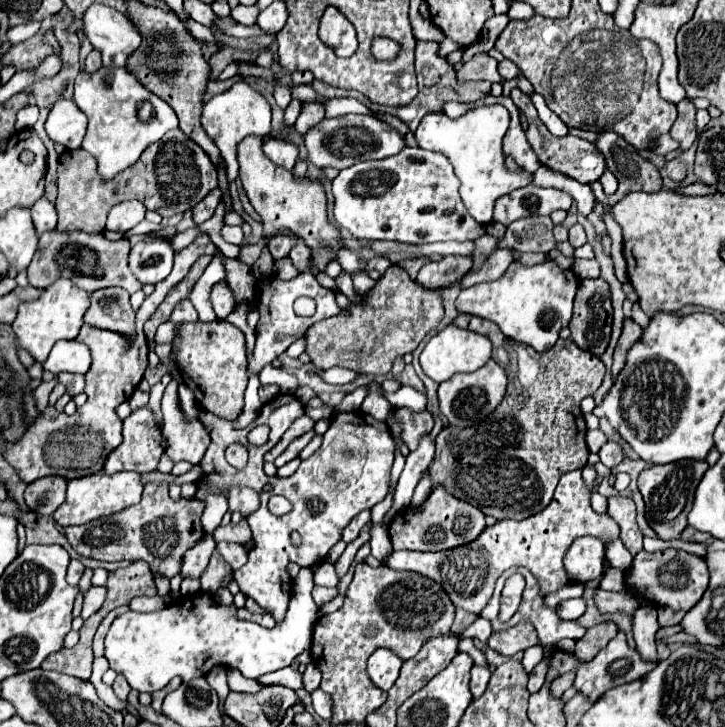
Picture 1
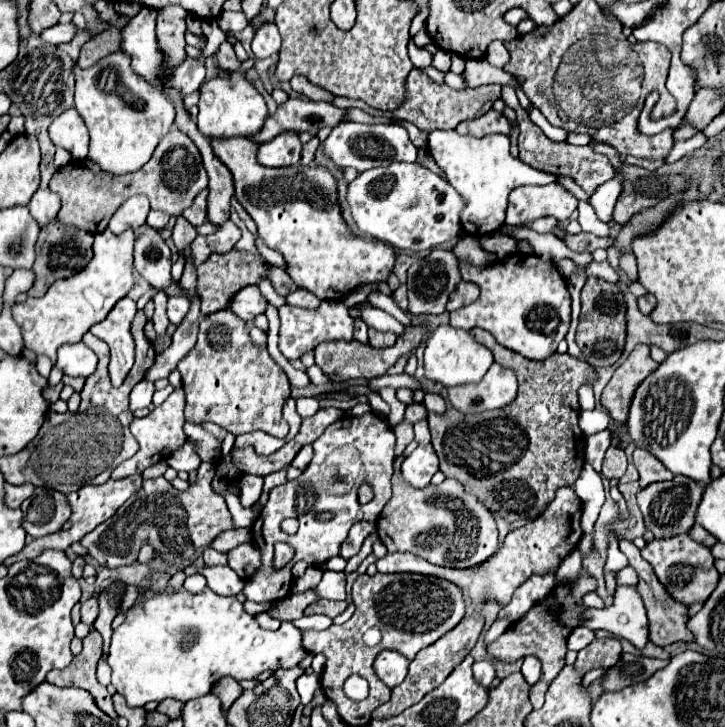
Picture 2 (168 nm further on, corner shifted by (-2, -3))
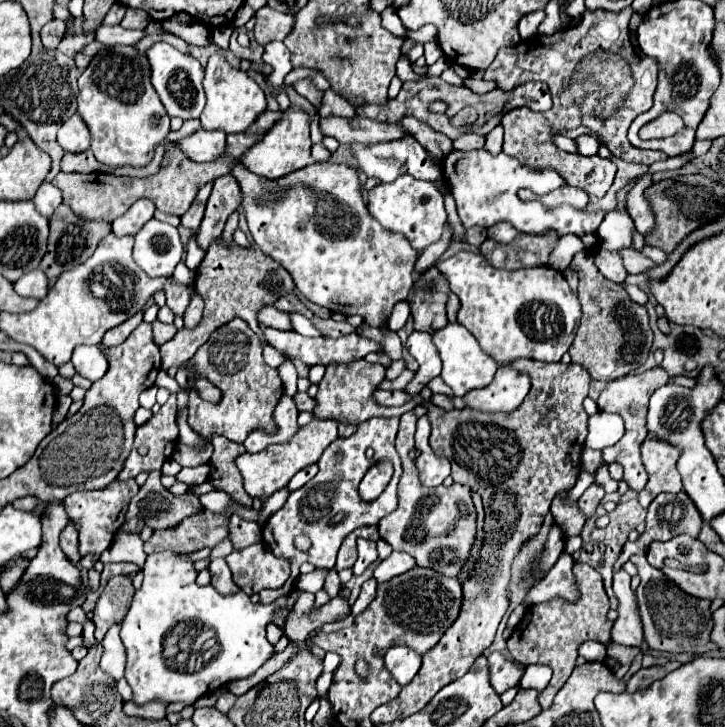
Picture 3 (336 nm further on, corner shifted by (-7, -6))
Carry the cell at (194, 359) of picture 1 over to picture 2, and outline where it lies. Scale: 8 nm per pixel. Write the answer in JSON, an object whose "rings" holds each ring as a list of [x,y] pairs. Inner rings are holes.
{"rings":[[[222,309],[200,321],[198,343],[178,363],[182,387],[186,391],[186,421],[218,423],[236,435],[262,429],[274,437],[288,435],[288,423],[282,419],[282,405],[290,397],[292,385],[286,373],[270,359],[266,349],[252,343],[246,323]]]}

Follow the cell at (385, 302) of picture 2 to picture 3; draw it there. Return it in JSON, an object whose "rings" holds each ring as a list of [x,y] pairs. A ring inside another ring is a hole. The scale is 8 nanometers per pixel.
{"rings":[[[447,324],[445,328],[441,328],[439,332],[433,334],[433,344],[439,350],[439,356],[443,360],[443,372],[441,378],[445,380],[445,384],[453,390],[455,396],[465,396],[469,390],[475,388],[485,388],[491,384],[495,372],[497,372],[497,362],[485,354],[481,350],[481,346],[477,344],[477,340],[471,336],[469,330],[465,330],[461,324]]]}

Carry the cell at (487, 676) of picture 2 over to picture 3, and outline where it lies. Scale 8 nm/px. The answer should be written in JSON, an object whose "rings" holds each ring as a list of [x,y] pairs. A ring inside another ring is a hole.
{"rings":[[[491,652],[487,656],[491,668],[491,686],[495,692],[503,694],[509,688],[515,688],[523,676],[523,670],[513,662],[507,660],[501,652]]]}

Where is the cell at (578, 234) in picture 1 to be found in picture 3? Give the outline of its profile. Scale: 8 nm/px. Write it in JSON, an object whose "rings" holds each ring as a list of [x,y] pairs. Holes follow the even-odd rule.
{"rings":[[[567,234],[567,236],[559,238],[559,242],[555,244],[555,248],[553,248],[551,254],[549,254],[549,262],[547,262],[547,264],[551,264],[553,268],[557,268],[559,272],[563,272],[563,270],[571,264],[573,256],[575,256],[579,250],[583,250],[583,242],[581,242],[577,236]]]}

